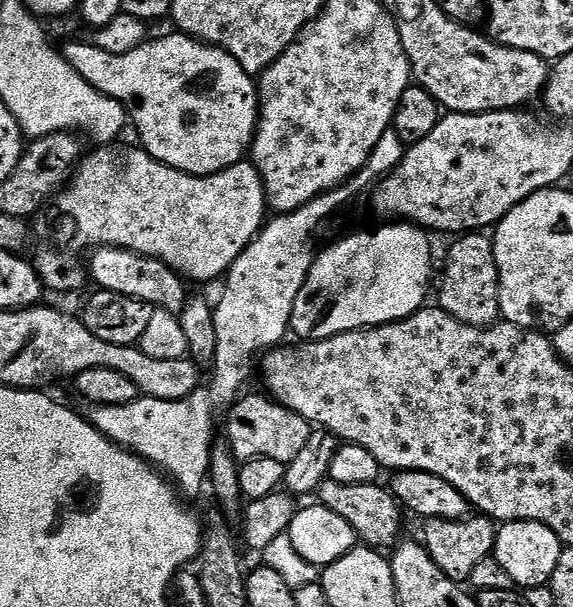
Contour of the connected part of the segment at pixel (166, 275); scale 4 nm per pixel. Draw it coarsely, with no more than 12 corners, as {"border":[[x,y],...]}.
{"border":[[99,247],[88,277],[175,315],[187,282],[160,259]]}

